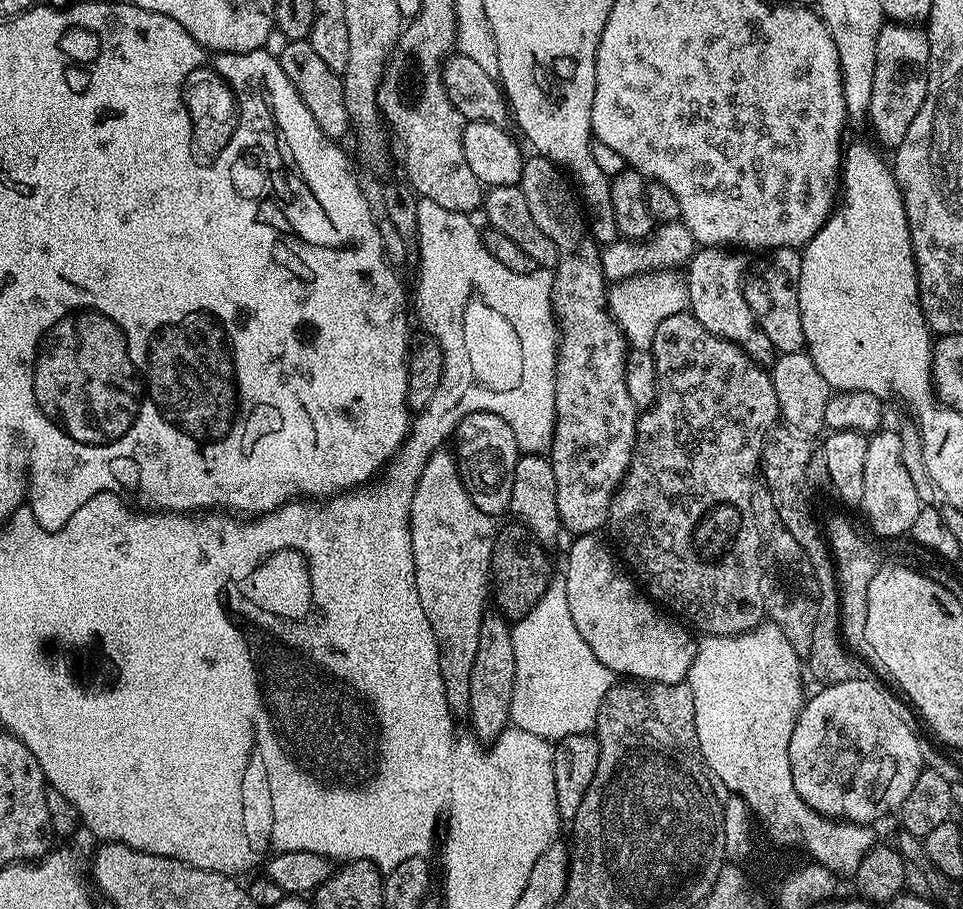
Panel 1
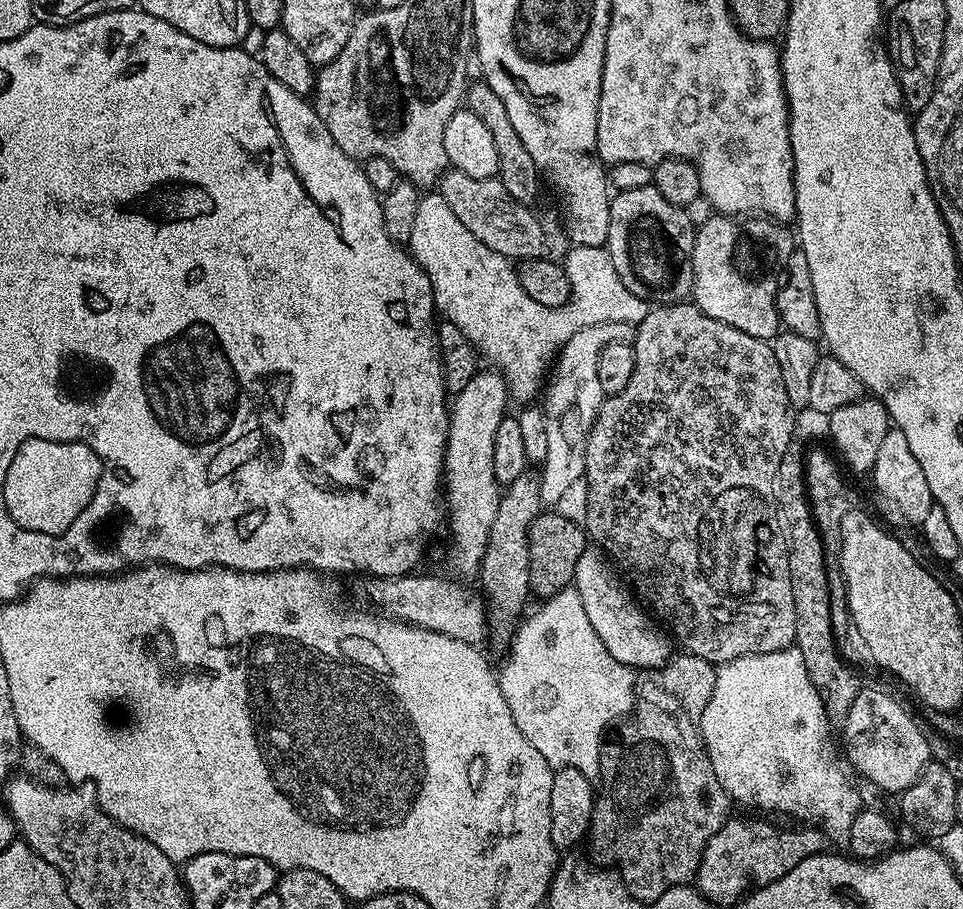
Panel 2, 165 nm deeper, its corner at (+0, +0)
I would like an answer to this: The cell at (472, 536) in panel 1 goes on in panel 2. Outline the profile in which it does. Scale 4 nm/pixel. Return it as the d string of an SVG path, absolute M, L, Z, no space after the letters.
M496 370L477 371L466 387L455 393L448 414L448 441L444 447L442 500L446 505L446 524L452 527L452 553L448 560L460 576L475 577L486 554L490 525L498 514L502 485L494 474L494 438L510 405L507 380Z

